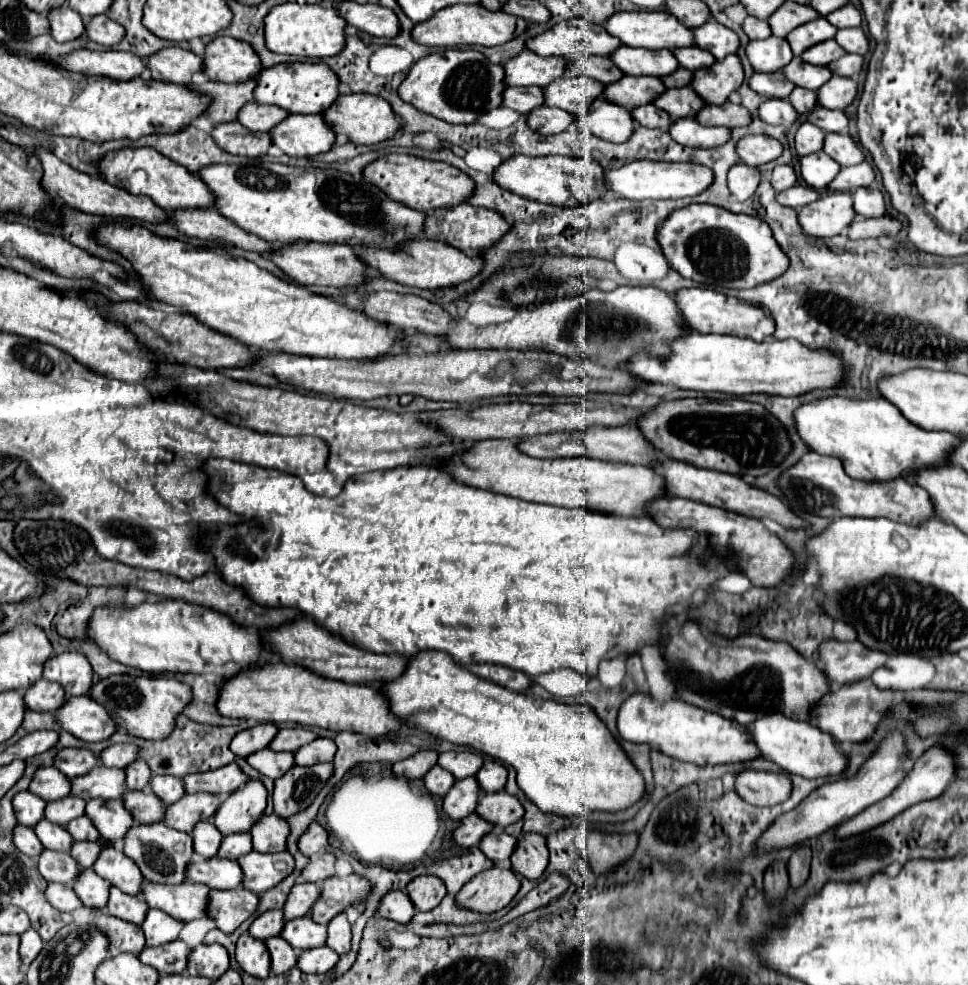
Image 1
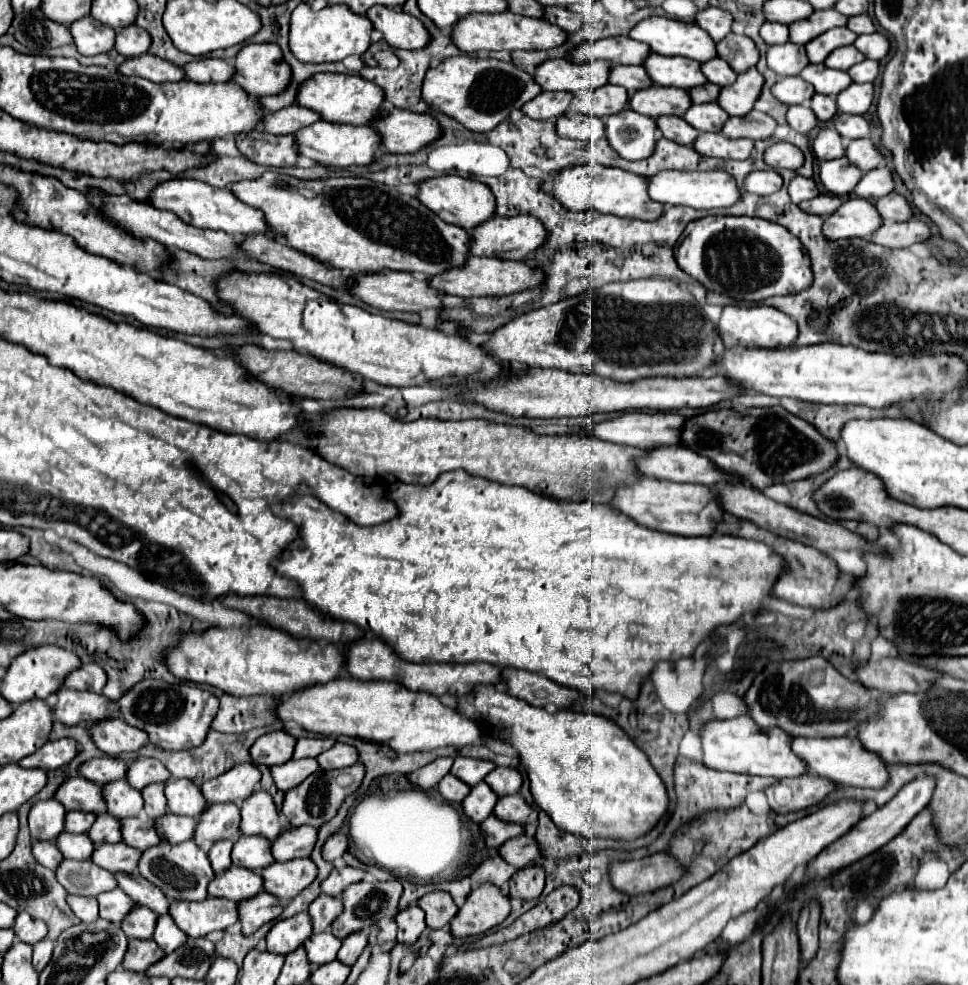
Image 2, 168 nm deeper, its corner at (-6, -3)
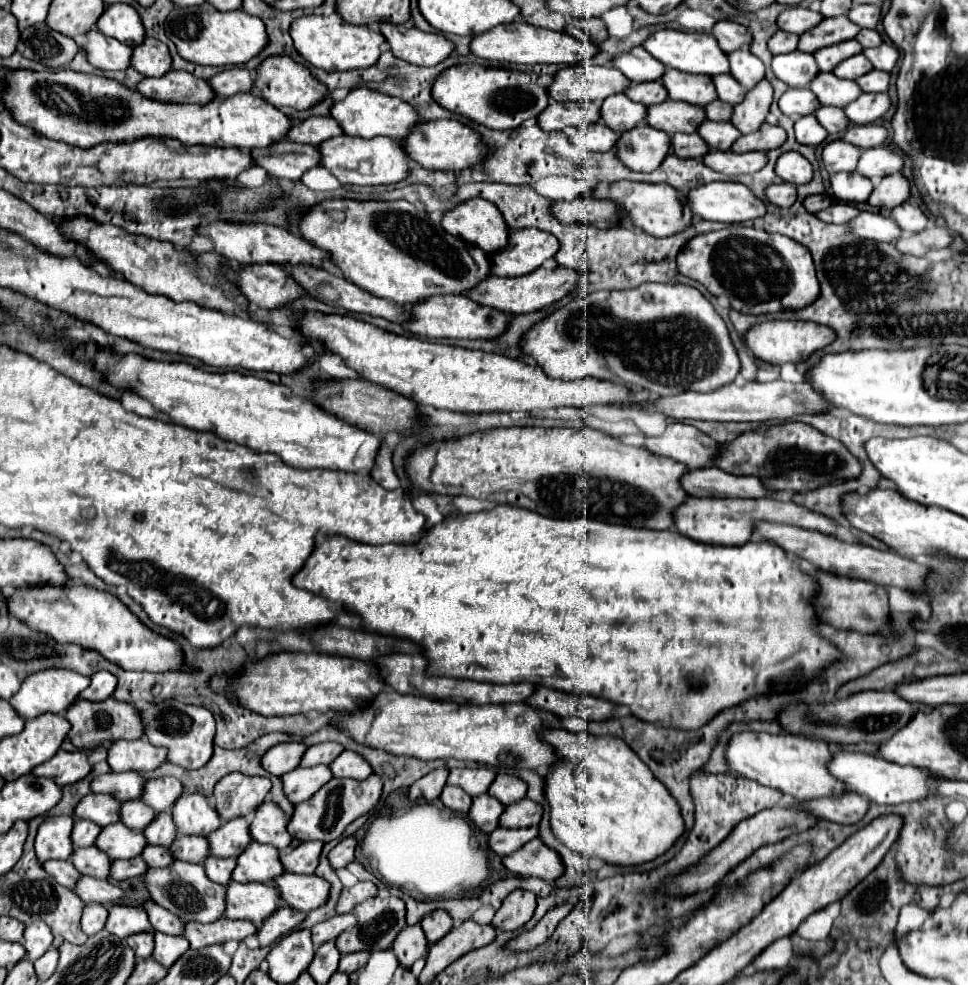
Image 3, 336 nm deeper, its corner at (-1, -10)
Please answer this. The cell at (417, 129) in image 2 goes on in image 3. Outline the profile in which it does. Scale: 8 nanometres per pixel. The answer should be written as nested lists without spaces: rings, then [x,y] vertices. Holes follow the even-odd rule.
[[[453,119],[419,121],[417,125],[413,125],[409,135],[401,141],[401,147],[411,161],[415,161],[425,169],[451,169],[451,171],[463,171],[467,167],[473,167],[485,157],[487,151],[473,129]]]

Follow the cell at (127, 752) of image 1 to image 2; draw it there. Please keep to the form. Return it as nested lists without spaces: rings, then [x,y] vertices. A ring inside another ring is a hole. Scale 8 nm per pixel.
[[[140,758],[136,760],[130,770],[128,770],[128,776],[126,780],[136,788],[136,790],[142,790],[150,784],[156,784],[156,782],[162,782],[166,784],[170,780],[170,772],[166,770],[166,766],[160,762],[160,760],[154,760],[154,758]]]

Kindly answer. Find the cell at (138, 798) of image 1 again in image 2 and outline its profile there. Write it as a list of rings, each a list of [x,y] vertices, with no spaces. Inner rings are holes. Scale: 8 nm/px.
[[[166,814],[166,816],[158,818],[154,824],[156,824],[156,830],[162,840],[166,840],[170,844],[178,844],[178,842],[186,842],[186,840],[194,838],[196,822],[198,822],[198,818]]]

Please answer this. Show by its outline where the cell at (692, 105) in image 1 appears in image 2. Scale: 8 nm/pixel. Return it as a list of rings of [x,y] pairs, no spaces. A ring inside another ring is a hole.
[[[716,102],[702,104],[702,106],[694,104],[684,114],[684,120],[700,132],[720,132],[722,126],[726,124],[726,118],[730,118],[730,116]]]

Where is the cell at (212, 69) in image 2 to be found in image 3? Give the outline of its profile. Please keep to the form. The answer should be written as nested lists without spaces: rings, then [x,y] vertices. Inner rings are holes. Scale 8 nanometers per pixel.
[[[235,67],[235,69],[225,69],[219,71],[217,75],[213,75],[209,81],[211,89],[215,91],[215,95],[219,97],[229,97],[233,93],[241,93],[241,91],[251,91],[253,79],[251,73],[247,69]]]

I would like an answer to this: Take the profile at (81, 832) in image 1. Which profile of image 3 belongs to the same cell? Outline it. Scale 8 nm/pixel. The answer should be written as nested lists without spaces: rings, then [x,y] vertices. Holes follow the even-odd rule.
[[[113,823],[101,829],[95,845],[105,851],[111,859],[131,859],[141,853],[147,845],[143,833],[127,829],[123,823]]]

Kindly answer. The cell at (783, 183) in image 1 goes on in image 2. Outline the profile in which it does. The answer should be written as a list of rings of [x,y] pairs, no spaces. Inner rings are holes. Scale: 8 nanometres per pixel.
[[[796,176],[790,186],[788,186],[788,192],[790,192],[790,198],[792,202],[804,202],[804,200],[810,200],[810,198],[816,198],[820,194],[818,186],[814,180],[810,178],[804,178],[804,176]]]

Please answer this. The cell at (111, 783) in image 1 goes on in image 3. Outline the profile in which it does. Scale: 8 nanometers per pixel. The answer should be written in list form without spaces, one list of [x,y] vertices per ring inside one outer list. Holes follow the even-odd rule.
[[[139,799],[121,801],[119,813],[121,813],[121,823],[135,831],[143,831],[143,827],[149,825],[149,821],[153,821],[153,817],[155,817],[155,811],[149,809],[149,805],[145,805]]]

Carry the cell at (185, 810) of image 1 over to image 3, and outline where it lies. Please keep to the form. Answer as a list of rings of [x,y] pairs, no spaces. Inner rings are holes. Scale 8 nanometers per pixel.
[[[237,817],[233,821],[223,823],[219,829],[207,835],[209,853],[215,857],[237,857],[241,849],[251,841],[249,823],[245,817]]]

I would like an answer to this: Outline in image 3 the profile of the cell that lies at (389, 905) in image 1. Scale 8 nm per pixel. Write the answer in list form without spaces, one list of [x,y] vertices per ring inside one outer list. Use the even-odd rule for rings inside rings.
[[[407,925],[393,941],[393,951],[403,967],[411,967],[413,961],[425,955],[425,949],[427,949],[427,939],[419,925]]]

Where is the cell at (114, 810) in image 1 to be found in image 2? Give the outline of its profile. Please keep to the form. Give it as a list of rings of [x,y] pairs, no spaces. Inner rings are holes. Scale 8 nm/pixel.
[[[126,818],[122,822],[122,838],[128,846],[136,850],[148,850],[150,846],[158,846],[162,840],[154,830],[154,822],[150,818]]]

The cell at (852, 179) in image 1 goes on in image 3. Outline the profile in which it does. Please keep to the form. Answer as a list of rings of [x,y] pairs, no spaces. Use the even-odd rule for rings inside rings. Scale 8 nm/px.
[[[893,173],[883,177],[881,183],[875,185],[867,203],[881,209],[893,209],[895,205],[901,205],[907,199],[909,199],[909,181],[901,173]]]

